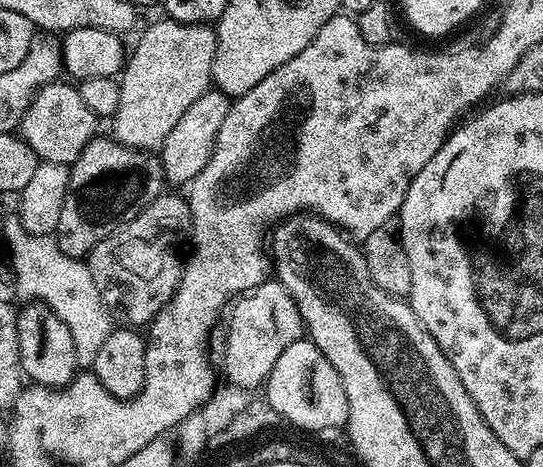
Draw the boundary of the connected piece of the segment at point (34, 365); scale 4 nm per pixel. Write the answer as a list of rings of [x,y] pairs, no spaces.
[[[28,301],[19,308],[16,316],[18,329],[18,353],[20,369],[28,375],[38,387],[65,387],[78,374],[74,337],[70,337],[70,329],[66,329],[66,321],[62,321],[44,303]]]

